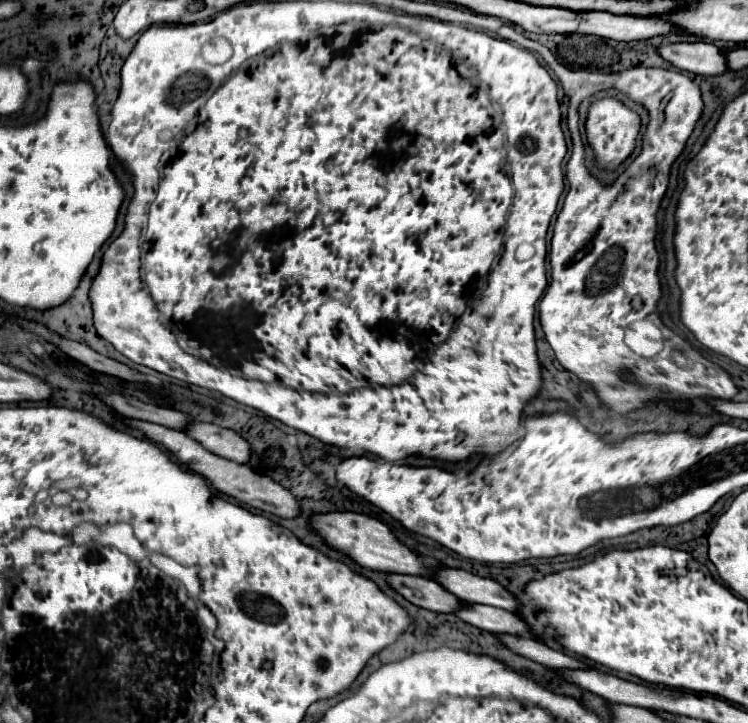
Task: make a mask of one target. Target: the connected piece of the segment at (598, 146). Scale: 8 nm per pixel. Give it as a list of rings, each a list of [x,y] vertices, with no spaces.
[[[605,97],[605,99],[593,101],[589,115],[587,115],[587,141],[595,151],[597,163],[605,169],[615,169],[621,161],[625,161],[635,147],[635,141],[639,135],[639,125],[641,125],[639,115],[633,113],[631,109],[627,109],[617,99]]]

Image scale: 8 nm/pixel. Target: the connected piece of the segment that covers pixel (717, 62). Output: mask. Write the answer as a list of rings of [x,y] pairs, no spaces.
[[[673,43],[659,47],[659,53],[675,67],[697,75],[723,75],[729,71],[727,53],[713,43]]]

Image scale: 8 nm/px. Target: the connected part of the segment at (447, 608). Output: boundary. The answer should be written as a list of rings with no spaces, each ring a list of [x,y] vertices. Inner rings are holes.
[[[389,575],[387,581],[407,601],[423,609],[431,609],[437,613],[455,613],[463,605],[459,597],[443,589],[435,579],[413,577],[413,575]]]

